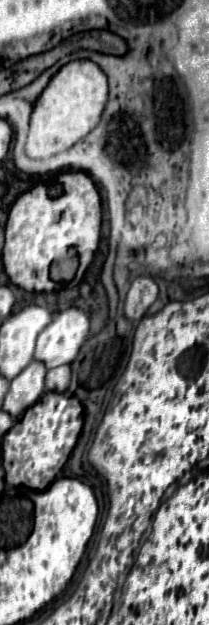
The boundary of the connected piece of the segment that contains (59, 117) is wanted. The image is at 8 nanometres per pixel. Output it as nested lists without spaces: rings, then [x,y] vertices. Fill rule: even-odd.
[[[74,60],[64,64],[34,102],[26,154],[34,160],[42,160],[72,148],[78,140],[82,140],[90,130],[98,126],[106,100],[108,82],[98,64],[94,64],[92,60]]]

